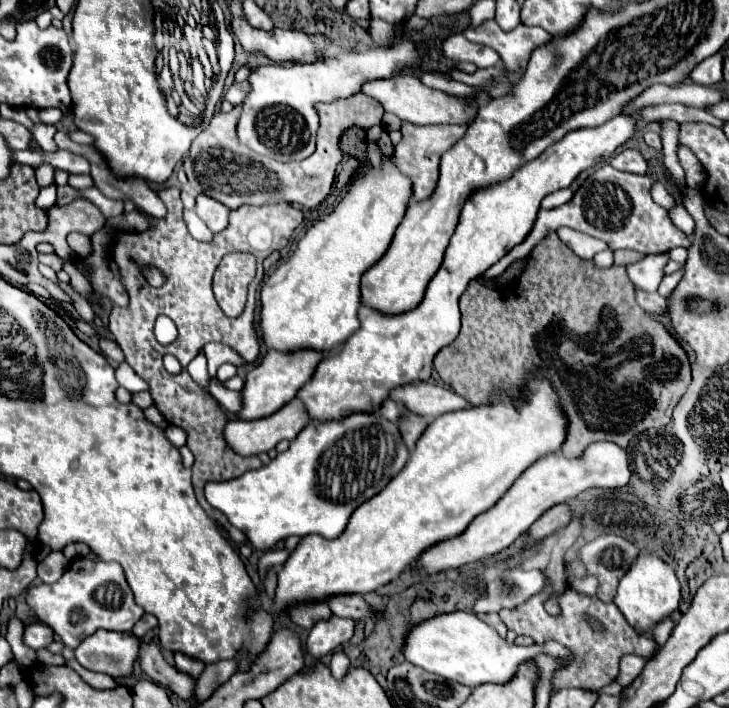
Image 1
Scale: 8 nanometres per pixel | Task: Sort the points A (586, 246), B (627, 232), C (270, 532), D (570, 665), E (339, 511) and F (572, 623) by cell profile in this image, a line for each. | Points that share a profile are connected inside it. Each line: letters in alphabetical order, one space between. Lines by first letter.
A
B
C E
D F

